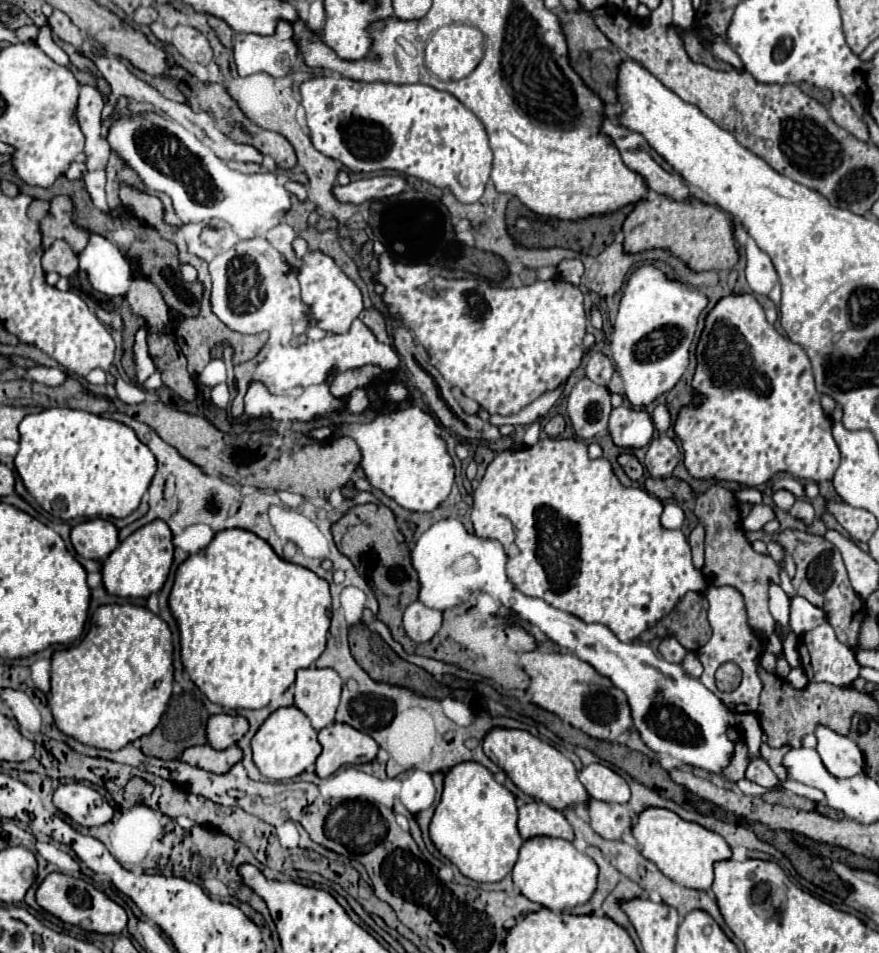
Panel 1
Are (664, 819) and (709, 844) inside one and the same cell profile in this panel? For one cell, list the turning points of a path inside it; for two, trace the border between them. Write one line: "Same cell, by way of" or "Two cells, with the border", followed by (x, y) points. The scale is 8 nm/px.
Same cell, by way of (706, 848)

